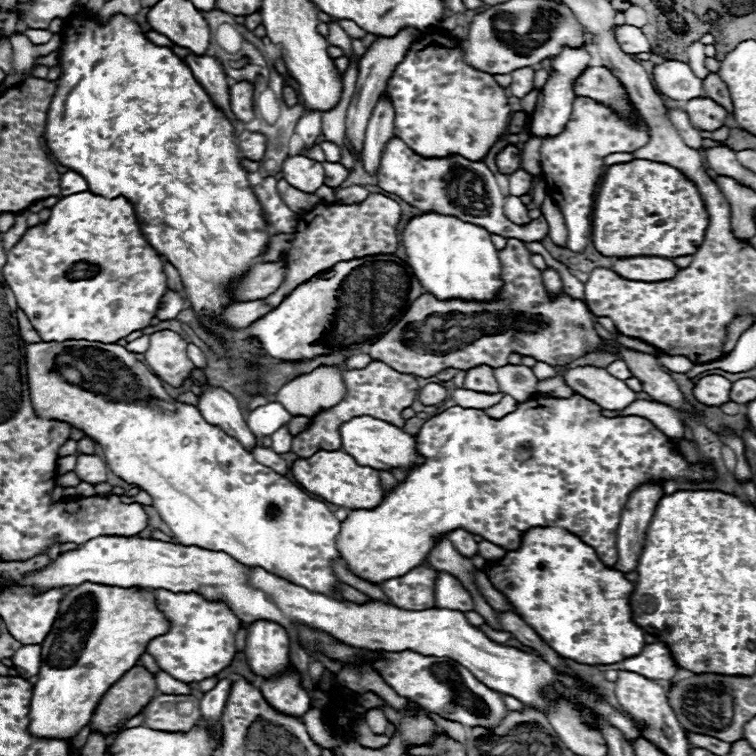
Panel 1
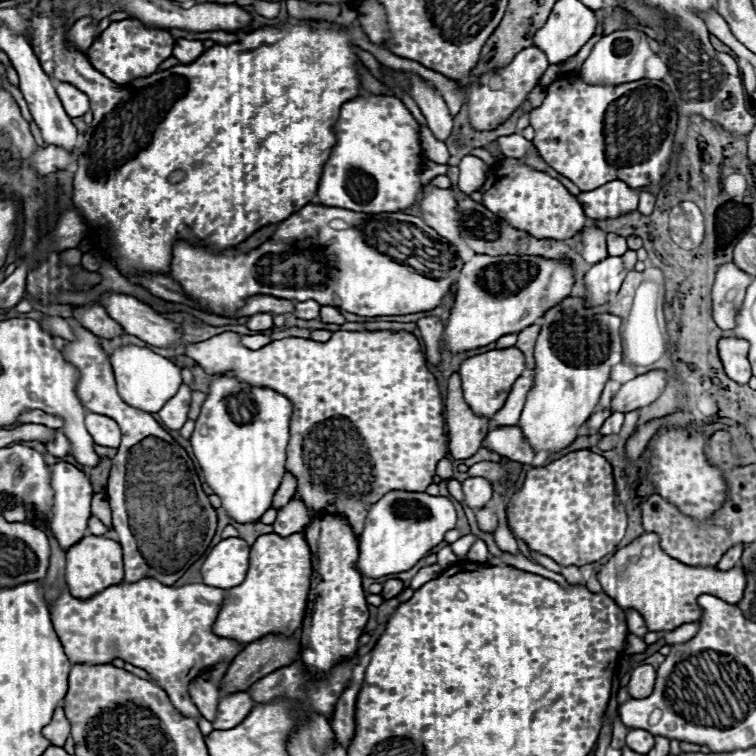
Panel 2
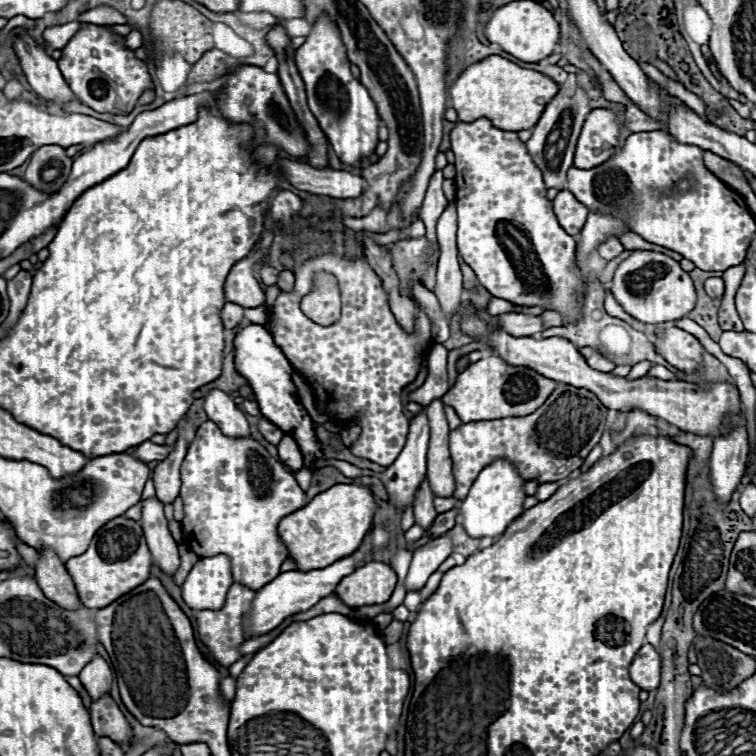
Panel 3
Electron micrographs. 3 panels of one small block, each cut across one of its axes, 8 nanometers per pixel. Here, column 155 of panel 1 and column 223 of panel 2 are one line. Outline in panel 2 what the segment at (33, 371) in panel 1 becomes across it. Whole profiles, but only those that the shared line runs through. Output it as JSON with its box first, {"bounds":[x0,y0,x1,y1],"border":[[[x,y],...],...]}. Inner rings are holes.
{"bounds":[190,374,292,524],"border":[[[228,374],[214,376],[210,382],[210,390],[202,404],[190,442],[208,486],[214,490],[214,494],[222,498],[222,508],[240,524],[256,522],[268,508],[272,508],[274,492],[278,490],[282,476],[286,472],[284,464],[286,464],[286,446],[290,440],[290,418],[292,418],[292,402],[272,388],[250,386]]]}

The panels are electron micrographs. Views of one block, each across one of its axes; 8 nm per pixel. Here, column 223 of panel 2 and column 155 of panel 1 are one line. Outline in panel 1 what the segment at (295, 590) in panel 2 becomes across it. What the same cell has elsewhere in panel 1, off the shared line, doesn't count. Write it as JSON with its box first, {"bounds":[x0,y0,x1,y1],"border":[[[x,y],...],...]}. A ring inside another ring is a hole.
{"bounds":[28,582,168,740],"border":[[[84,582],[62,602],[60,614],[42,642],[42,662],[34,682],[28,732],[36,738],[72,740],[92,718],[104,692],[146,652],[148,640],[168,630],[150,590]]]}

